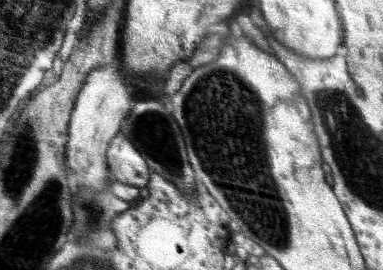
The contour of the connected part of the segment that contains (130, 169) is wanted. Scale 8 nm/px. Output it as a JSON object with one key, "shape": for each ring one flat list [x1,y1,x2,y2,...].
{"shape":[[119,131,110,142,107,151,107,166,115,182,140,188,145,187,150,180,151,172,146,160,130,140,122,136,122,131]]}

